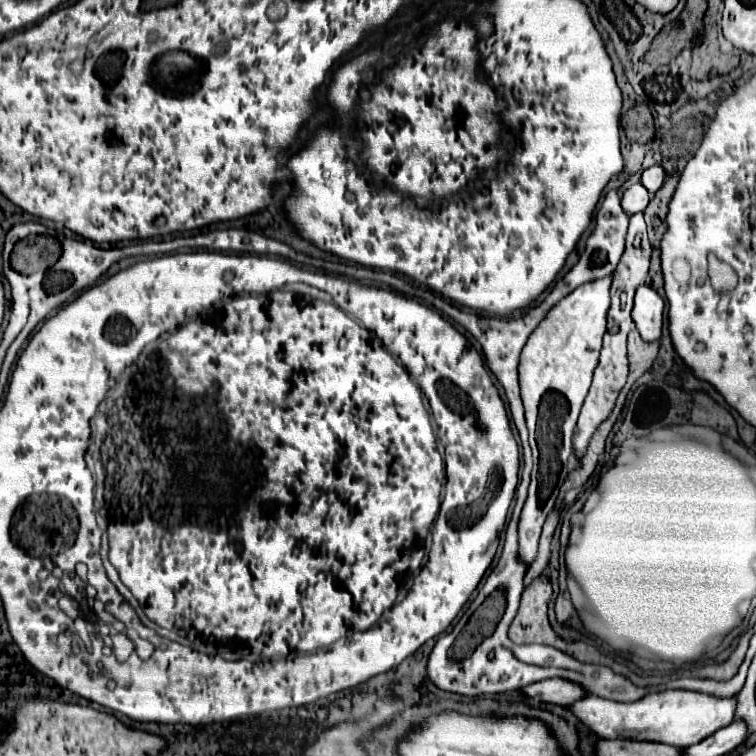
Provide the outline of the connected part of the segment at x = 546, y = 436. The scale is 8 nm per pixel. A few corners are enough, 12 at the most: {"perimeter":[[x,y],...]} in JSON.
{"perimeter":[[610,276],[530,334],[520,390],[534,454],[518,560],[536,560],[606,332]]}

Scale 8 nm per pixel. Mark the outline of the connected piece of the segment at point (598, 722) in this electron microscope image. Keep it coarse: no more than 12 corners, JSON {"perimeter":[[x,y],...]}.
{"perimeter":[[690,690],[568,706],[606,740],[698,744],[732,724],[734,698]]}

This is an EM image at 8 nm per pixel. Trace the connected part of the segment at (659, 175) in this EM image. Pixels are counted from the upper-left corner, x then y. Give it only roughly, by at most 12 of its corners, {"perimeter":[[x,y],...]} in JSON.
{"perimeter":[[646,168],[640,178],[650,194],[662,186],[664,170]]}

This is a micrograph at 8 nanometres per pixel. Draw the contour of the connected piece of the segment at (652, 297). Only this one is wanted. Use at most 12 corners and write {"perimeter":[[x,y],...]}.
{"perimeter":[[648,286],[634,296],[632,320],[646,342],[660,338],[664,300]]}

